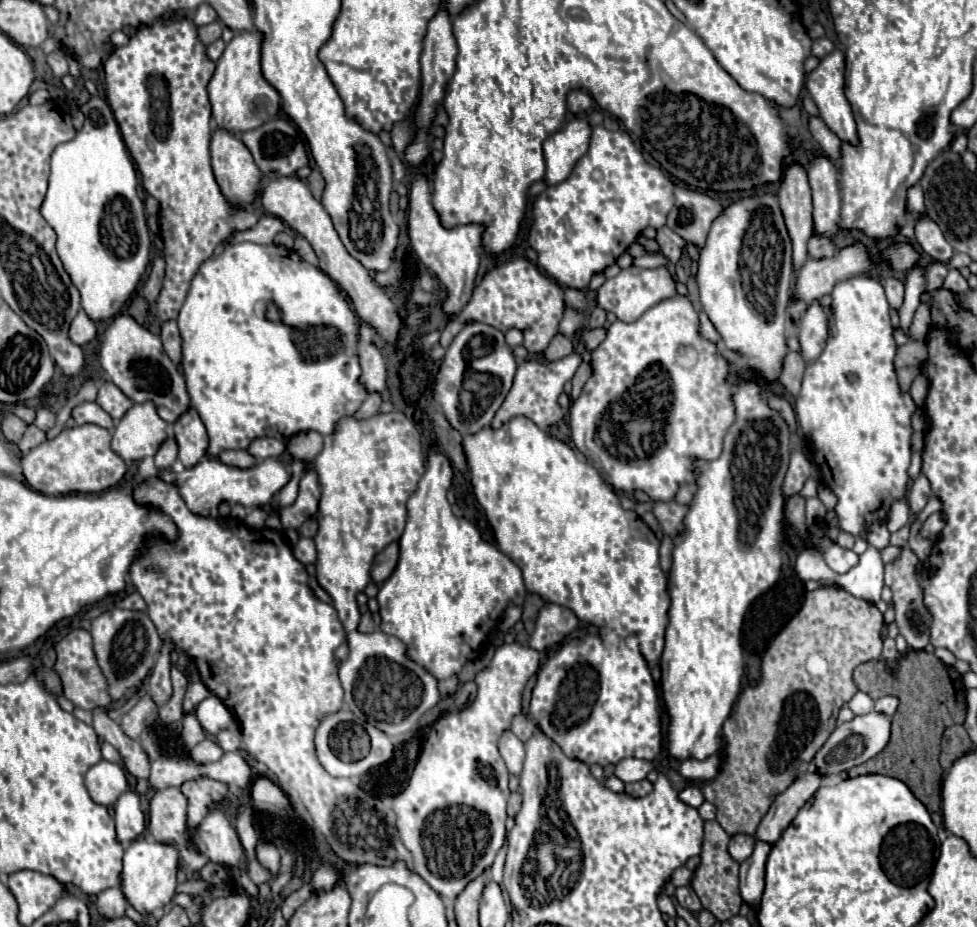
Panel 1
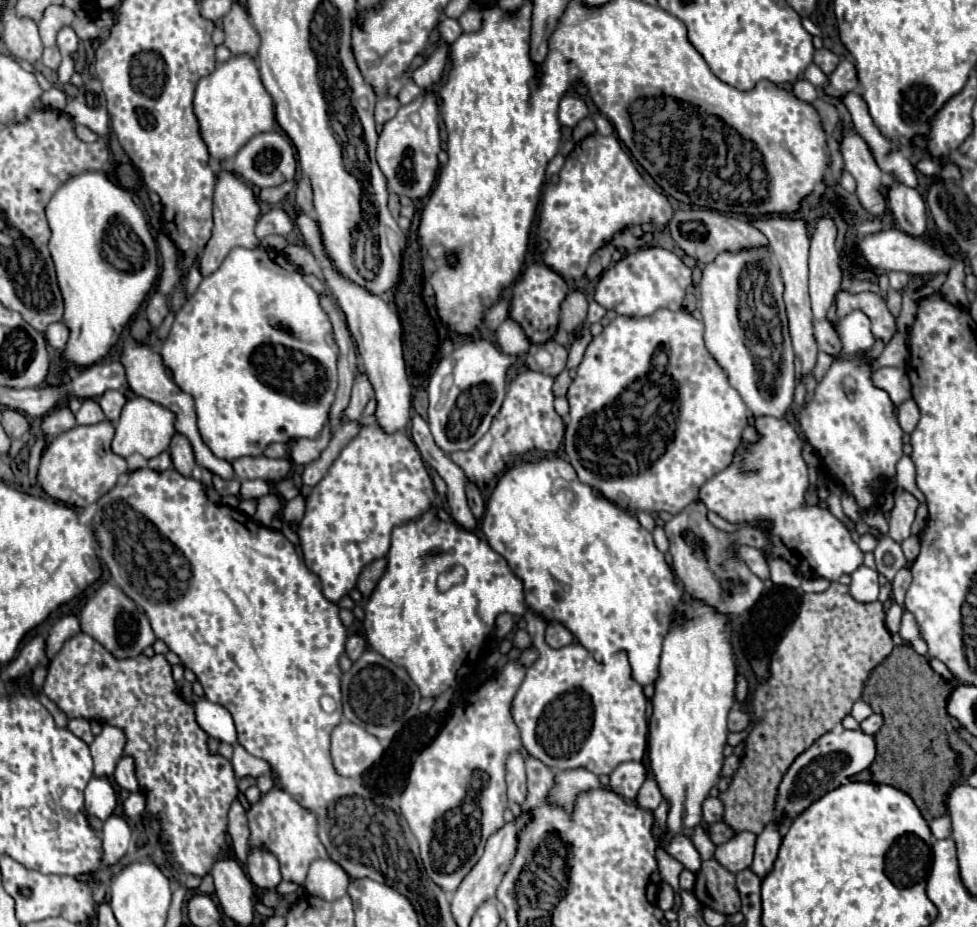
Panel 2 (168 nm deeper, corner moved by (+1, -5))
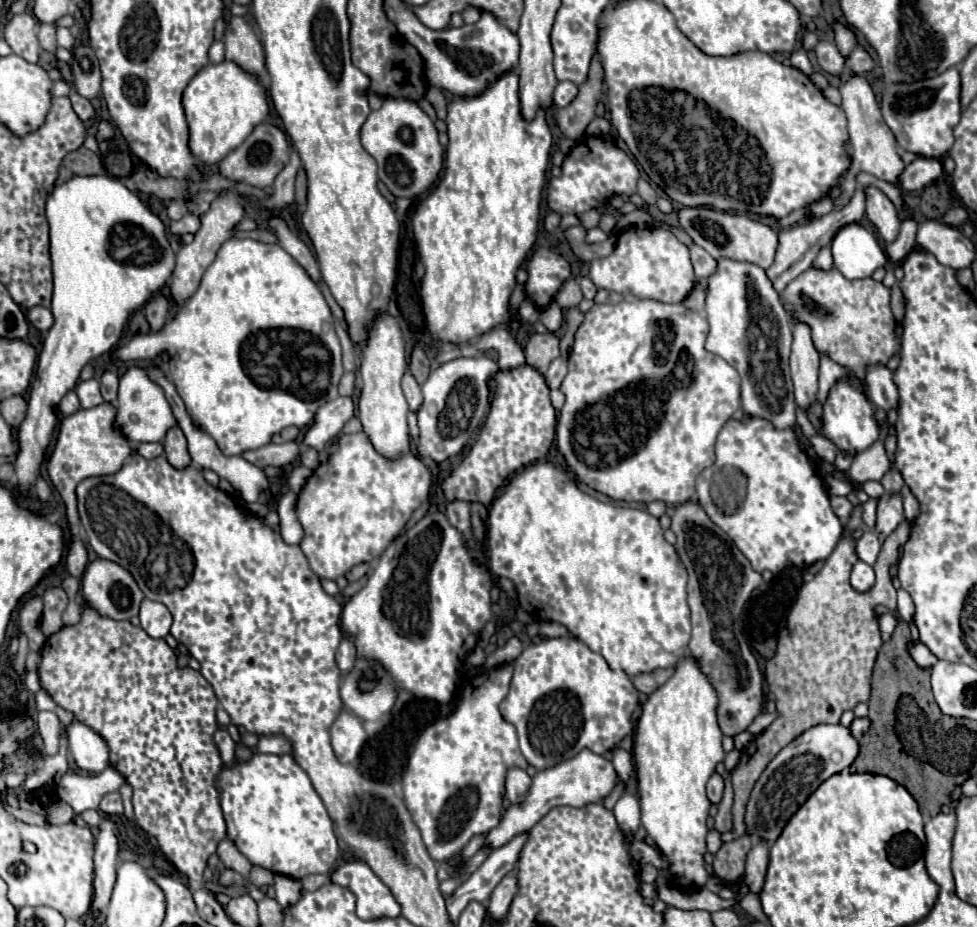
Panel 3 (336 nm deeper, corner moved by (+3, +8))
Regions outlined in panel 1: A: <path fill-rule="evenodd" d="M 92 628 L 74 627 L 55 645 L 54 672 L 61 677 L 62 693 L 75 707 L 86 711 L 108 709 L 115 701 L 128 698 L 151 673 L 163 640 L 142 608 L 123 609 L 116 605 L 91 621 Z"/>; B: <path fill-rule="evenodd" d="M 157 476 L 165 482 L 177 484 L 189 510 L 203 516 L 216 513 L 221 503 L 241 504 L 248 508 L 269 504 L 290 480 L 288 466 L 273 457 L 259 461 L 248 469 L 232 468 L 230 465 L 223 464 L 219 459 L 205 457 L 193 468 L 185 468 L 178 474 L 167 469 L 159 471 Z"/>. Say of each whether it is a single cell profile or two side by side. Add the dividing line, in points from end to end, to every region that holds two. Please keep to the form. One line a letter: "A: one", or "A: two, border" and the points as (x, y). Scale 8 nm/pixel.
A: two, border (89, 631), (94, 655), (106, 680), (106, 690), (114, 701)
B: one

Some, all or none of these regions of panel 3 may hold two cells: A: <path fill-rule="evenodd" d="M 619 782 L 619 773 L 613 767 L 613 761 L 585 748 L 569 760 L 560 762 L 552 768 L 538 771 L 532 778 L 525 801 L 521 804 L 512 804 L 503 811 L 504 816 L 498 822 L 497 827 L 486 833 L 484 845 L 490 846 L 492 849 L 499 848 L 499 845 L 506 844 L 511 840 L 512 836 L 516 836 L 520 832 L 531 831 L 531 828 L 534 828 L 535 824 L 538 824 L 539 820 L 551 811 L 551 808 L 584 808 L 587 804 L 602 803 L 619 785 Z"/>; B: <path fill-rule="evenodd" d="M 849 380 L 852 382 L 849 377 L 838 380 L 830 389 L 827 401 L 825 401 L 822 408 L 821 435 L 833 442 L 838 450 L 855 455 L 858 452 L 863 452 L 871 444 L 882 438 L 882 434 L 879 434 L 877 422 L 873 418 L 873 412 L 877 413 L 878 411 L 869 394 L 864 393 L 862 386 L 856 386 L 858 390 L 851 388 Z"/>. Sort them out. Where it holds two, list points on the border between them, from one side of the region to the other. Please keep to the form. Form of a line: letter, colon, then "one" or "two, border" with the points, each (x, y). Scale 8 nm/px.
A: one
B: one

